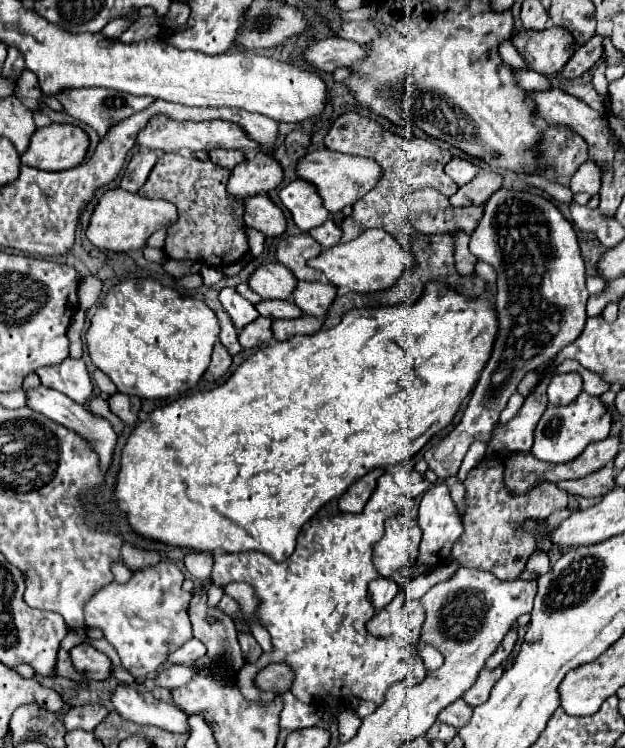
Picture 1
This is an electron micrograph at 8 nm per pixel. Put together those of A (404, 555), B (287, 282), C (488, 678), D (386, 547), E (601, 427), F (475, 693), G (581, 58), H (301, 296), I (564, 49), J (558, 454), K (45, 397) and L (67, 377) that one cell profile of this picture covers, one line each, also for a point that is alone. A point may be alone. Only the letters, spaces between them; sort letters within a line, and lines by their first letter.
A D
B
C F
E J
G
H
I
K
L

